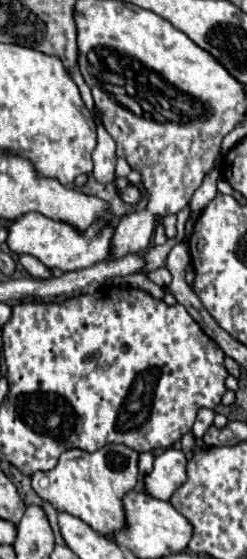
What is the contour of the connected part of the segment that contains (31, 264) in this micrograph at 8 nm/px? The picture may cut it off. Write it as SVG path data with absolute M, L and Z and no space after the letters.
M24 254L24 256L20 256L20 262L26 266L26 270L28 270L34 278L48 278L48 276L50 276L50 270L48 270L40 260L36 260L34 256Z

